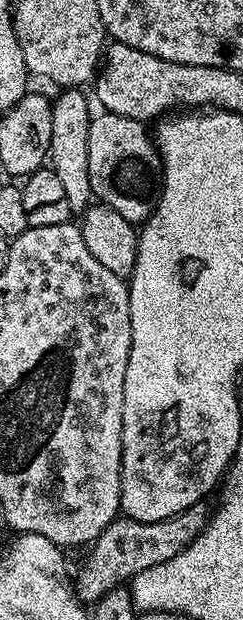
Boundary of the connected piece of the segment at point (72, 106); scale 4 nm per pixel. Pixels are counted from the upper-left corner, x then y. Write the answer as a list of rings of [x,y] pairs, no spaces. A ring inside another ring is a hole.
[[[65,89],[58,99],[52,100],[53,116],[51,117],[51,141],[49,142],[48,162],[55,173],[59,173],[59,181],[63,181],[63,189],[67,193],[67,205],[70,212],[83,213],[94,202],[91,189],[91,177],[87,169],[87,137],[91,110],[85,100],[84,90]]]

